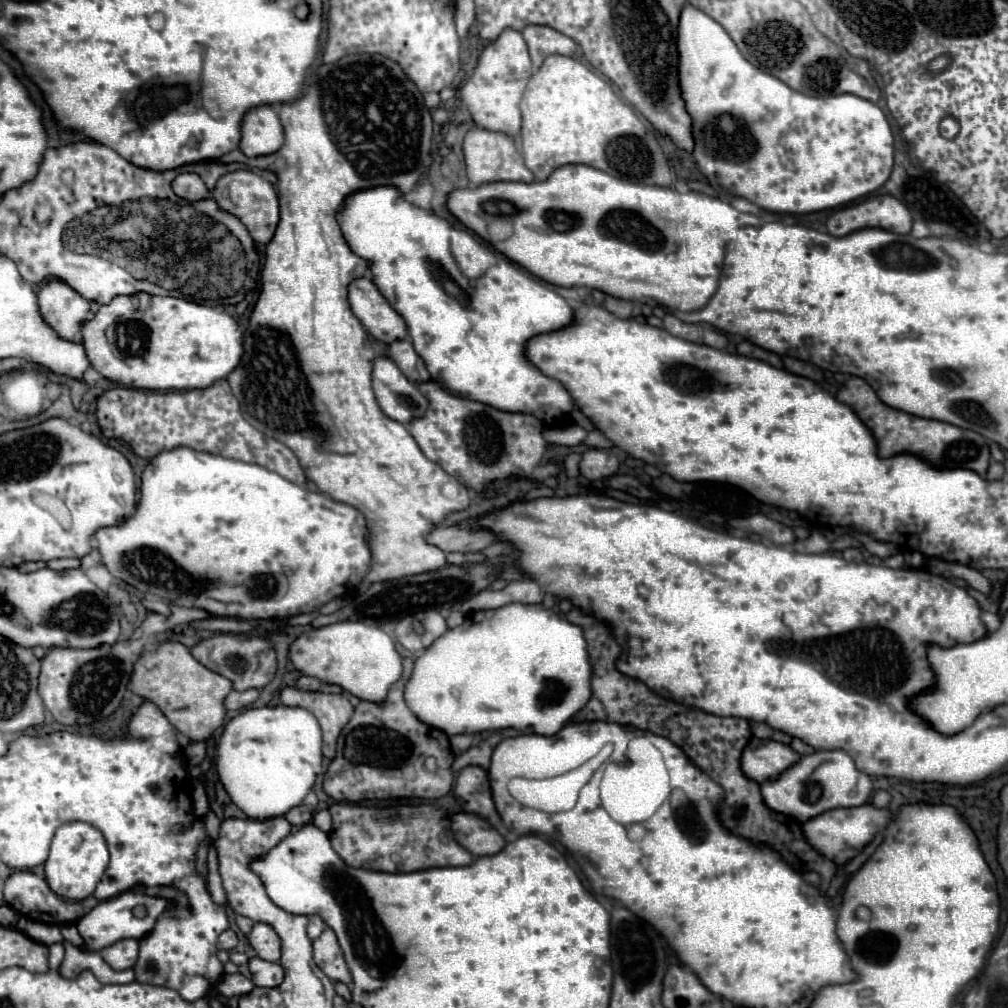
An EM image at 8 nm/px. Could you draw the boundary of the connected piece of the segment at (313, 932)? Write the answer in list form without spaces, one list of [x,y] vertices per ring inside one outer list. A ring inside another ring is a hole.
[[[311,916],[311,918],[309,918],[309,924],[307,924],[307,936],[309,936],[311,940],[315,940],[323,930],[325,930],[323,920],[321,920],[319,916]]]

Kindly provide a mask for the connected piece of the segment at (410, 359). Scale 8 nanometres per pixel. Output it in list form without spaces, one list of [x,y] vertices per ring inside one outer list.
[[[395,340],[393,344],[389,344],[389,352],[387,356],[399,366],[399,370],[415,384],[419,382],[427,382],[429,380],[429,372],[423,364],[423,360],[417,356],[417,352],[413,350],[413,344],[409,340]]]

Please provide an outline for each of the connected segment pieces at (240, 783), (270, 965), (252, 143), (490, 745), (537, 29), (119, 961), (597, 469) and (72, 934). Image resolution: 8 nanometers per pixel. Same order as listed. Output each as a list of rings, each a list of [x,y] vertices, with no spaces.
[[[261,706],[249,708],[225,724],[223,736],[217,746],[217,774],[225,786],[231,800],[241,808],[249,818],[275,818],[283,816],[293,806],[299,806],[305,794],[313,788],[315,778],[323,772],[323,754],[321,754],[321,728],[317,718],[299,706]]]
[[[251,958],[249,968],[253,974],[253,984],[263,986],[263,988],[275,988],[283,982],[283,968],[275,962],[267,962],[261,958]]]
[[[271,106],[251,108],[241,120],[239,150],[245,156],[263,156],[277,152],[283,144],[283,126]]]
[[[513,728],[493,732],[493,734],[491,734],[487,740],[483,740],[479,746],[469,748],[469,750],[467,750],[467,752],[463,752],[461,756],[457,756],[457,758],[455,758],[455,762],[453,762],[453,770],[455,770],[455,772],[459,772],[461,768],[465,768],[465,766],[469,766],[469,764],[479,764],[479,766],[487,768],[487,766],[489,766],[489,756],[491,756],[493,748],[495,748],[501,740],[511,738],[511,736],[517,736],[517,734],[519,734],[519,732],[517,732],[517,730],[513,730]]]
[[[527,26],[527,28],[523,28],[521,34],[527,42],[529,56],[531,56],[535,70],[543,64],[543,60],[547,56],[551,56],[551,54],[571,56],[577,48],[577,44],[571,38],[567,38],[565,34],[561,34],[549,26]]]
[[[129,938],[129,940],[119,940],[113,946],[107,946],[99,952],[103,960],[115,968],[115,970],[127,970],[133,968],[139,956],[139,940]]]
[[[587,450],[579,462],[579,470],[589,480],[609,478],[617,472],[619,460],[605,450]]]
[[[63,924],[63,926],[61,926],[61,934],[63,934],[63,938],[69,940],[71,944],[83,948],[83,938],[81,938],[81,934],[79,934],[79,930],[77,930],[75,924]]]

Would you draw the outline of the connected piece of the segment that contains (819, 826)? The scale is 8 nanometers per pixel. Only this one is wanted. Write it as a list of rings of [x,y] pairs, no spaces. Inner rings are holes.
[[[871,804],[859,806],[859,808],[835,808],[831,812],[823,812],[823,816],[817,816],[815,820],[807,820],[803,824],[803,834],[807,838],[807,842],[823,856],[827,856],[829,860],[833,860],[835,864],[845,864],[847,860],[851,860],[857,852],[861,852],[871,840],[873,836],[883,830],[889,822],[889,812],[887,810],[879,810],[873,808]]]

